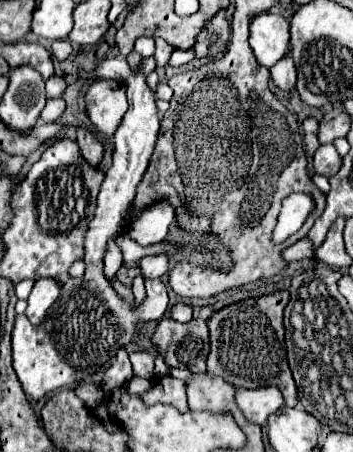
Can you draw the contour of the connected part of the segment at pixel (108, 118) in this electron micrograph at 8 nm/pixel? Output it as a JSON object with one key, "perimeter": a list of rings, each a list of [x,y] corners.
{"perimeter":[[[107,79],[95,81],[85,95],[85,103],[87,103],[87,117],[91,119],[95,129],[113,135],[127,111],[125,85]]]}

